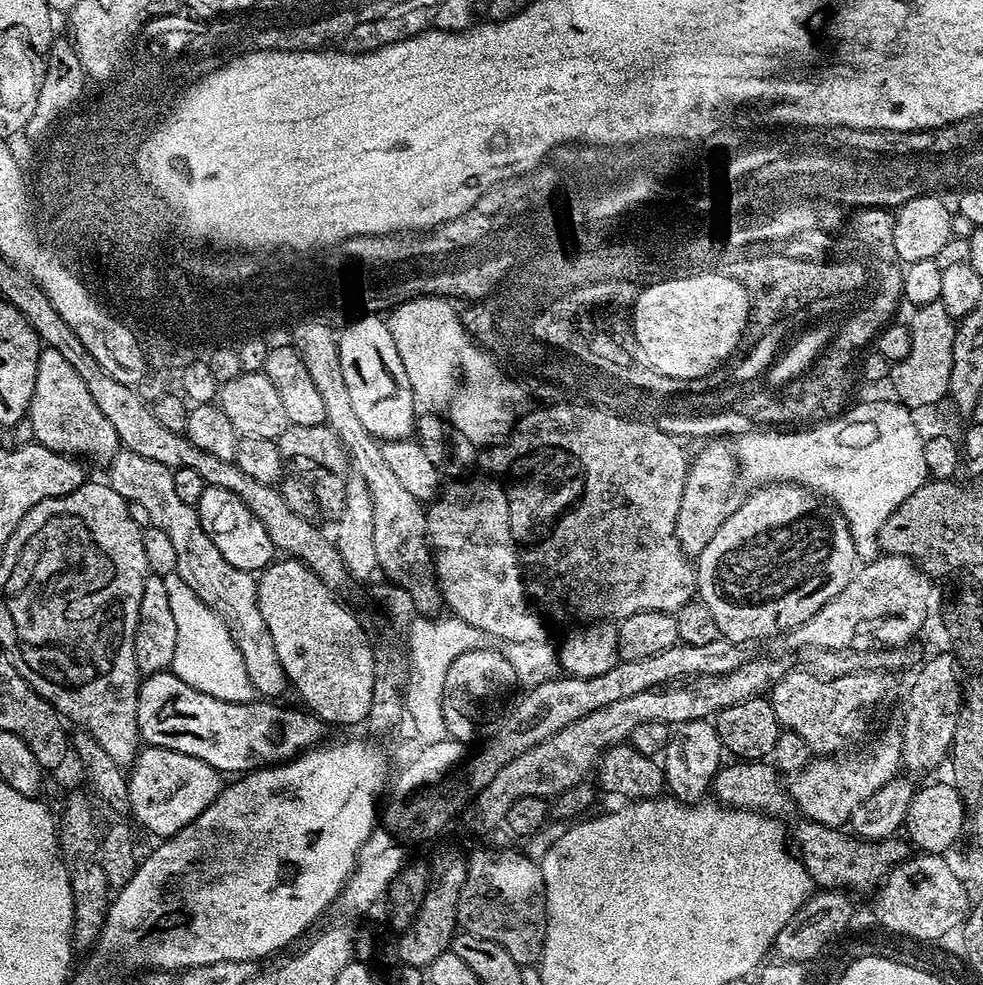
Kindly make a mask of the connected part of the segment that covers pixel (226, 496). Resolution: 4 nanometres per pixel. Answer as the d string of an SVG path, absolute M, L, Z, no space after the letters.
M205 487L198 511L202 530L206 530L210 542L218 546L218 554L222 554L222 558L226 558L230 566L238 566L238 570L259 574L272 563L274 549L270 534L266 534L266 526L262 526L258 518L254 518L254 514L248 509L246 502L238 498L238 494L221 488Z

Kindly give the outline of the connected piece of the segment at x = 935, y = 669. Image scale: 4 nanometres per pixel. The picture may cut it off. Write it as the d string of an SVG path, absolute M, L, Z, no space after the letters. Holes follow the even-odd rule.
M955 655L932 656L916 672L912 689L908 692L908 710L904 714L904 728L900 741L903 767L912 772L936 768L949 759L954 730L958 726L960 705L964 703L962 672ZM957 668L957 669L956 669ZM960 672L961 676L960 676Z

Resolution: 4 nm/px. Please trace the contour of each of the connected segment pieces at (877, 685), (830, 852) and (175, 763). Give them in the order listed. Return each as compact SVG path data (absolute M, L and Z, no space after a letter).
M793 670L786 673L772 687L770 699L772 709L781 729L802 730L809 753L828 758L840 754L847 744L852 744L868 728L876 716L880 703L888 696L894 682L878 672L851 672L845 676L823 677L811 670Z
M810 819L800 823L804 824L796 828L795 851L798 853L798 859L804 863L805 870L810 874L813 885L824 890L847 890L852 894L868 891L871 893L879 889L892 870L910 855L909 841L904 838L861 840L849 838L847 835L844 837L840 833L843 831L836 826L816 824Z
M141 747L136 761L127 773L131 815L156 838L167 838L182 830L202 810L216 799L222 787L221 773L214 766L194 758L190 754L178 754L178 750Z

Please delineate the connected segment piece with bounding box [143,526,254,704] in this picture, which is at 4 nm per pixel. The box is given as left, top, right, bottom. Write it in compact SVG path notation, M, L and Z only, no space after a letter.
M151 526L143 529L148 567L155 575L164 577L166 595L170 597L170 610L174 610L174 623L178 626L178 646L174 646L171 672L182 682L194 686L194 690L210 694L219 700L248 704L254 699L250 674L246 674L246 662L234 642L232 632L224 625L224 619L198 598L189 584L182 582L176 572L176 551L170 542L170 534Z

